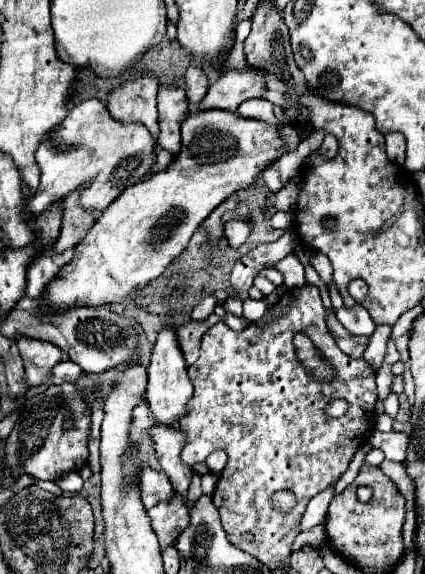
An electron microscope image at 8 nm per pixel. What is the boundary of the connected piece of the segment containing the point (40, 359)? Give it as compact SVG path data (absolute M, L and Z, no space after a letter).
M16 335L18 351L24 363L26 385L40 385L50 377L52 367L62 359L62 351L50 341L28 339L24 335Z

